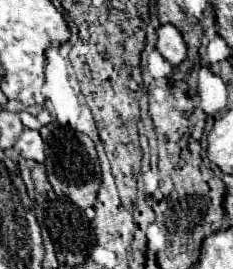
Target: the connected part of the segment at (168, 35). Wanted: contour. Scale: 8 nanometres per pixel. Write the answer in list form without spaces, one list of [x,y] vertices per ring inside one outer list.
[[[160,24],[156,28],[158,34],[158,42],[156,42],[156,50],[172,64],[178,66],[184,58],[186,58],[186,42],[182,40],[182,34],[176,30],[176,26],[172,24]]]

